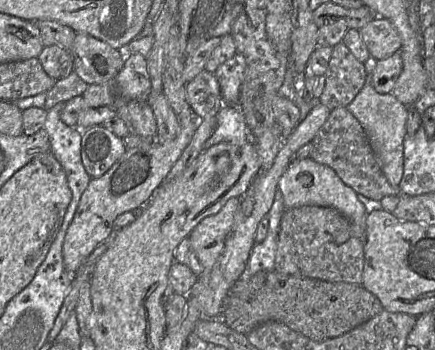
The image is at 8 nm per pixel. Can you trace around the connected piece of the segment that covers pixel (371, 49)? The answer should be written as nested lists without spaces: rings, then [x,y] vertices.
[[[376,17],[359,30],[369,54],[383,60],[400,51],[402,42],[398,31],[387,19]]]

